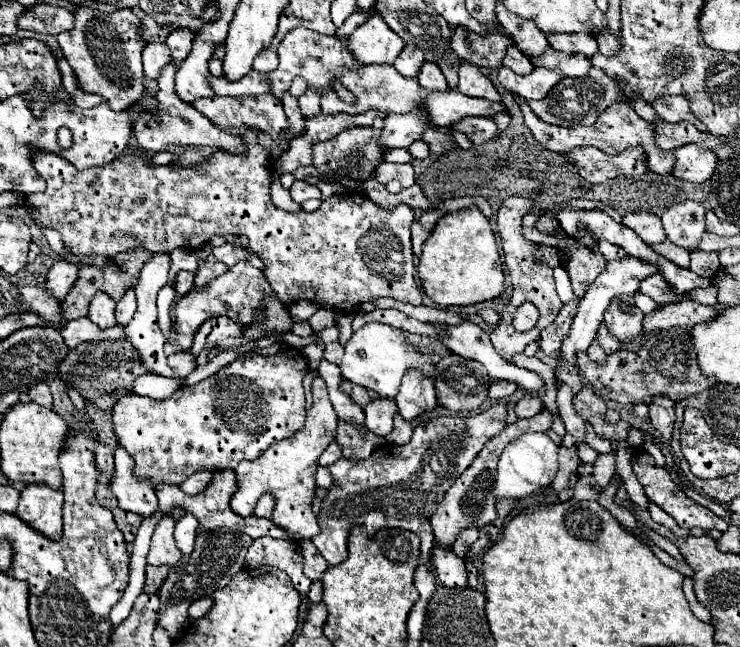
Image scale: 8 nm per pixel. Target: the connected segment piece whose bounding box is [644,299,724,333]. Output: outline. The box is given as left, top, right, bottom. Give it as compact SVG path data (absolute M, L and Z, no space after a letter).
M684 299L672 305L664 305L650 315L644 317L644 333L652 329L670 329L670 327L682 327L692 329L696 323L708 323L716 319L724 309L700 305L696 301Z

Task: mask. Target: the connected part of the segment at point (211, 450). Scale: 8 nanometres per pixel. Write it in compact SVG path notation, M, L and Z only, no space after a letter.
M284 347L276 355L250 353L246 357L238 357L226 367L218 369L218 373L212 377L196 383L194 387L182 387L164 401L128 393L112 407L112 423L118 445L122 445L134 457L136 477L148 477L152 485L158 485L160 481L180 485L184 477L196 471L234 469L242 459L256 459L272 443L288 439L304 427L306 407L302 379L306 371L308 361L304 353Z

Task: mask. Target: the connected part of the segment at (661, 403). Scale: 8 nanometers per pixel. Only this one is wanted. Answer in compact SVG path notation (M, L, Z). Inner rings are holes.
M654 397L654 401L650 403L650 423L654 425L660 439L664 441L672 439L676 413L674 403L668 397Z

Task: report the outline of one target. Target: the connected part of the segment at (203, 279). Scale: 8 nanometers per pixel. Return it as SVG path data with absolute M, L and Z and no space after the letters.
M208 247L198 249L198 271L196 271L198 289L204 287L206 283L210 283L212 279L216 279L218 275L224 275L226 271L228 271L228 267L212 255L212 249L208 249Z

